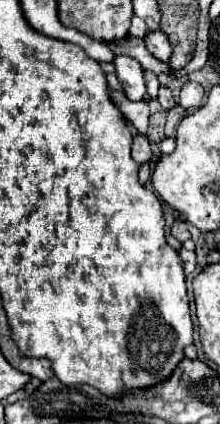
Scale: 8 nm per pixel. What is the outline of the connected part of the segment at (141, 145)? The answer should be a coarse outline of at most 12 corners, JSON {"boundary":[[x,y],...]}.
{"boundary":[[145,134],[133,136],[133,160],[151,160],[151,146]]}

